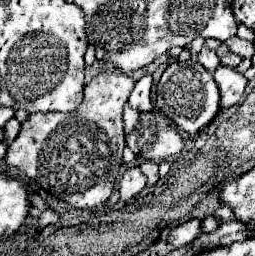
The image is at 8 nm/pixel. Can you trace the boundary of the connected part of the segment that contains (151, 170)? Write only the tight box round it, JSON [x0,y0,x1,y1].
[139,161,159,185]

